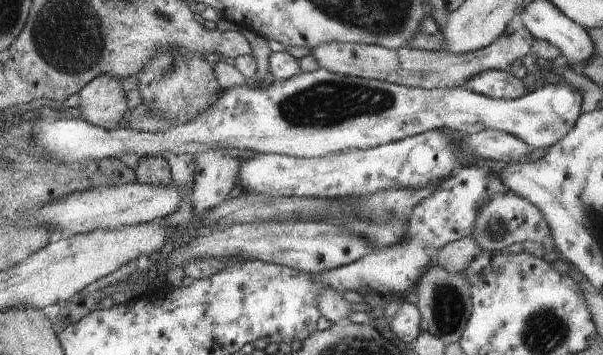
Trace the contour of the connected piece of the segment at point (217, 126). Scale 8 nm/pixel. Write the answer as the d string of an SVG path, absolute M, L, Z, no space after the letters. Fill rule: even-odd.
M319 67L315 72L303 72L286 80L268 79L255 88L248 85L229 88L201 117L185 124L172 125L171 128L161 130L161 132L137 132L128 127L108 131L83 119L67 118L59 113L51 120L39 118L33 123L28 123L28 127L32 143L39 145L44 150L44 154L55 157L61 163L83 161L90 165L105 157L121 156L133 152L136 152L139 157L146 155L161 157L161 154L195 155L201 152L233 148L299 158L322 158L329 154L349 150L371 149L429 130L442 129L462 134L477 134L484 129L501 130L523 140L534 150L547 149L555 142L559 142L582 114L581 104L583 104L581 92L575 90L567 82L543 84L541 88L535 88L517 99L495 99L462 87L435 89L407 87L375 79L328 72Z

